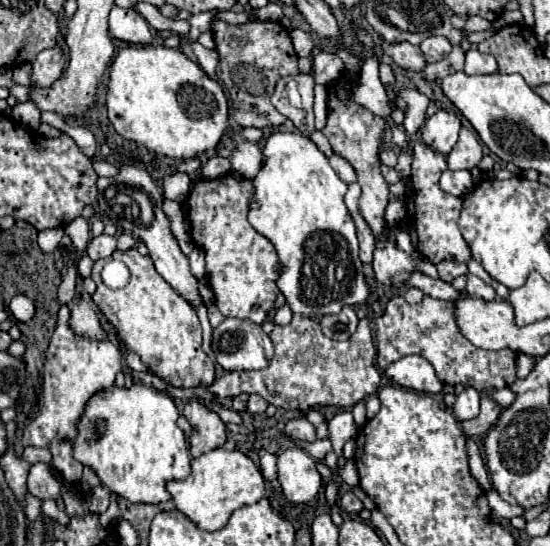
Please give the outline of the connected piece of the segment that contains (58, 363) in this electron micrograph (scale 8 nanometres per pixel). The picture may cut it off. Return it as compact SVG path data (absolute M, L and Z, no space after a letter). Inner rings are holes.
M62 306L58 312L58 326L50 338L50 346L46 350L46 360L44 360L44 372L42 372L44 408L38 414L38 418L34 418L26 426L22 442L24 442L24 446L50 448L58 456L62 452L60 460L54 458L54 466L58 466L58 468L62 466L62 470L58 470L62 474L62 478L68 484L76 486L82 476L82 464L72 458L72 448L62 448L62 438L76 436L76 422L78 422L80 414L84 412L84 404L88 402L88 398L92 394L96 394L98 390L114 386L114 378L122 368L122 354L120 354L118 346L112 344L110 340L82 338L80 334L76 334L70 328L68 320L70 320L70 310L66 306Z

